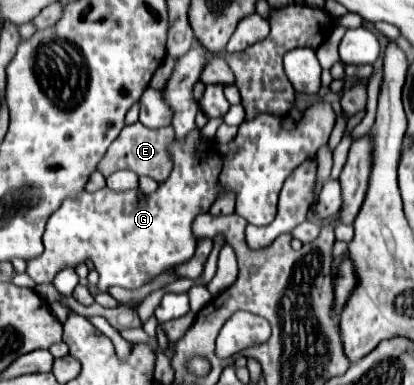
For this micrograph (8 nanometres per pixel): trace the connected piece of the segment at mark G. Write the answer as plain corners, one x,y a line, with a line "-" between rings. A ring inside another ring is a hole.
314,103
310,109
304,111
302,119
296,121
292,129
284,129
282,125
284,115
270,115
270,113
258,113
254,119
244,121
239,126
238,134
223,153
214,142
200,133
200,129
188,133
184,139
174,139
168,147
168,155
172,159
172,173
170,177
158,185
158,189
150,195
142,193
138,187
130,191
112,191
108,187
96,191
96,193
82,193
80,199
66,199
60,209
48,219
46,233
44,233
44,253
32,261
28,261
28,275
36,283
52,283
58,271
72,267
76,269
80,263
92,261
100,275
100,291
106,291
110,285
118,285
124,289
138,289
148,279
158,277
160,273
174,269
176,265
188,261
194,255
196,249
196,237
192,233
192,223
196,215
206,213
212,203
224,195
234,193
236,195
236,213
244,217
250,225
268,225
276,217
276,203
278,193
286,181
286,177
302,163
308,155
316,155
316,151
322,147
322,143
328,143
328,137
332,133
336,115
330,103

